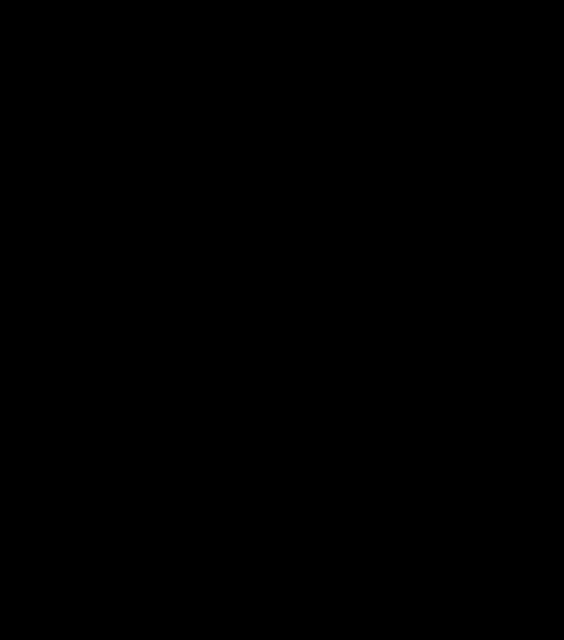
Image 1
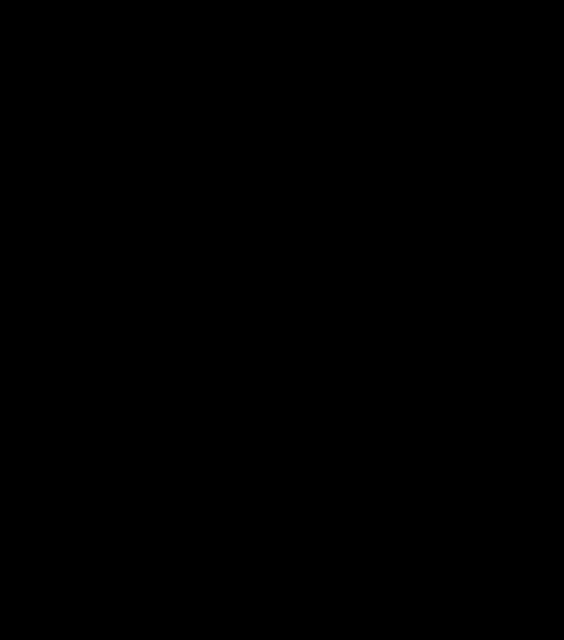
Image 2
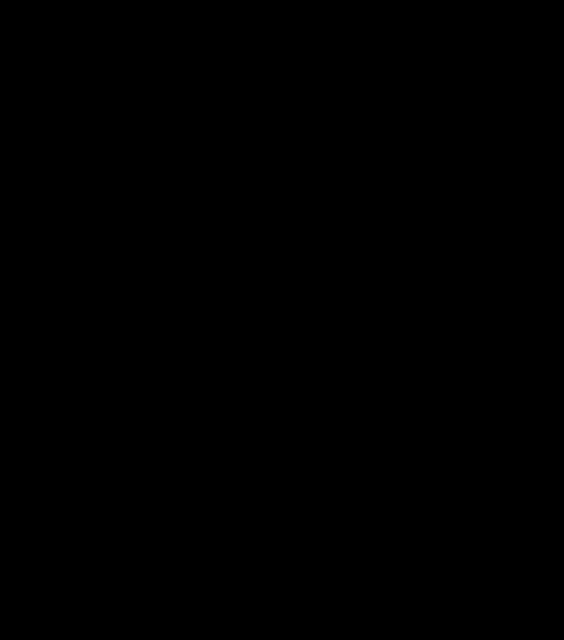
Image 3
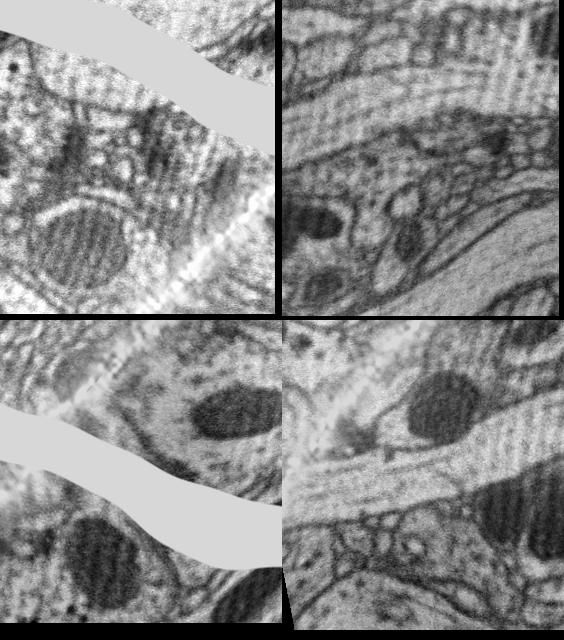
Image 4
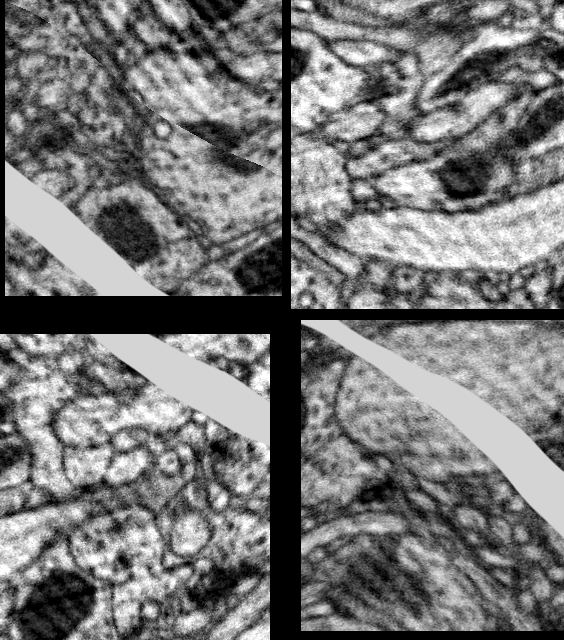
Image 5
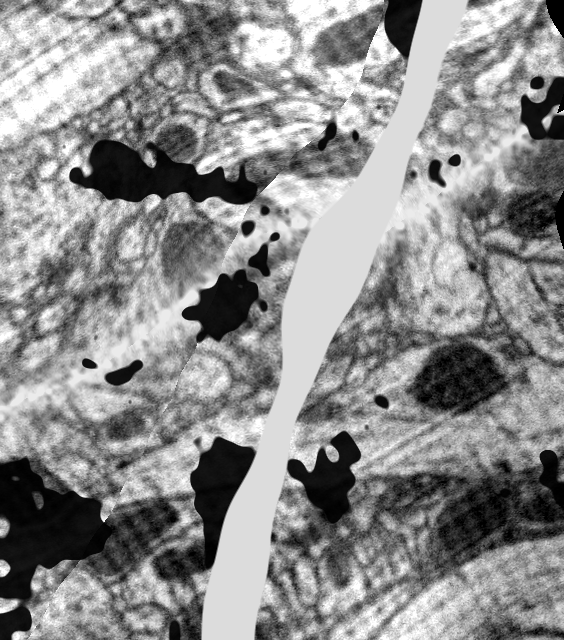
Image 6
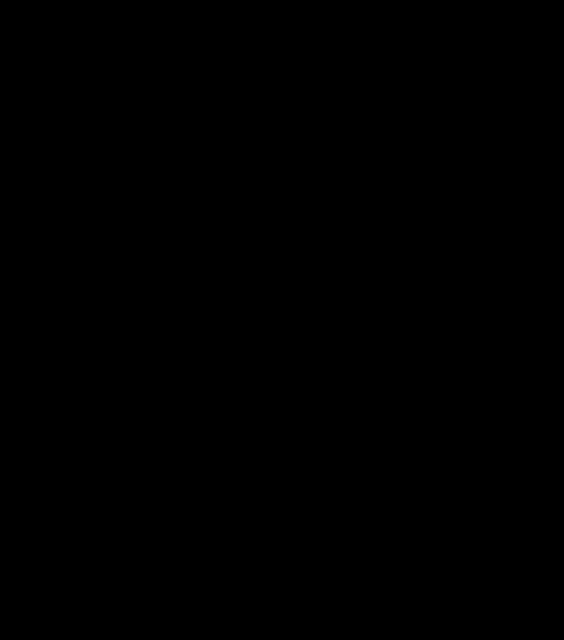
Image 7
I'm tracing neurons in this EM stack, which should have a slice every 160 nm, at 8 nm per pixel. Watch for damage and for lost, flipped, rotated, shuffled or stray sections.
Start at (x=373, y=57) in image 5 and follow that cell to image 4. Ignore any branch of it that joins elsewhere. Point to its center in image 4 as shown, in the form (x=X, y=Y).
(x=21, y=303)

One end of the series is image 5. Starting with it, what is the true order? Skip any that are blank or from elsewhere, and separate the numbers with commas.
5, 4, 6

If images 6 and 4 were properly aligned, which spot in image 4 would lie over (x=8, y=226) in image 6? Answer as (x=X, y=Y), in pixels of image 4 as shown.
(x=153, y=167)

